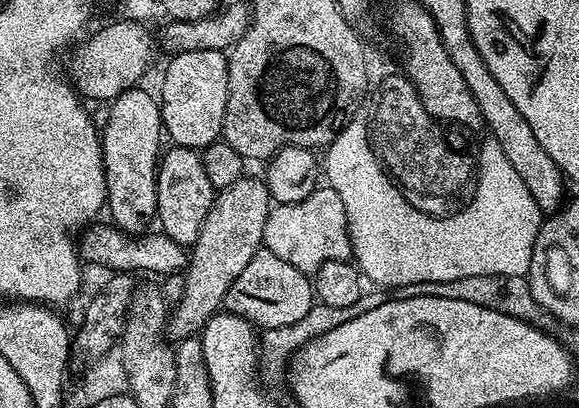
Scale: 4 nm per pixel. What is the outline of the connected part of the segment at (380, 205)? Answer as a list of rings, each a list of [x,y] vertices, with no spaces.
[[[351,117],[345,128],[336,136],[336,140],[332,140],[330,145],[325,147],[324,178],[332,189],[340,192],[340,200],[344,200],[344,212],[350,225],[352,258],[359,271],[369,281],[371,278],[378,286],[401,288],[421,282],[460,280],[464,276],[529,275],[532,248],[544,221],[544,211],[536,204],[536,200],[532,200],[532,192],[528,192],[524,180],[520,180],[516,168],[512,168],[507,154],[501,150],[495,138],[483,137],[482,155],[479,156],[478,162],[476,158],[476,166],[480,173],[477,175],[470,202],[463,210],[457,210],[445,218],[436,218],[408,204],[398,185],[383,170],[381,162],[374,154],[367,119],[358,117]]]

